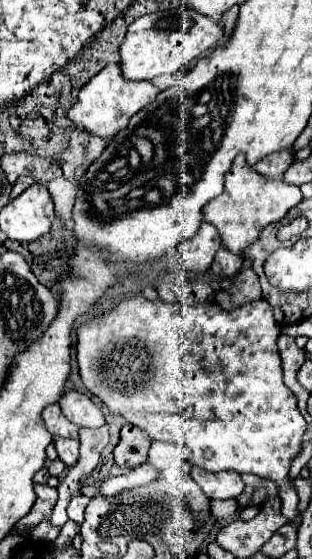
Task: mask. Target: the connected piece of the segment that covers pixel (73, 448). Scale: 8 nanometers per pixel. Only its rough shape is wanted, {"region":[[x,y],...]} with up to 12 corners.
{"region":[[56,438],[58,458],[66,466],[78,460],[78,440]]}

